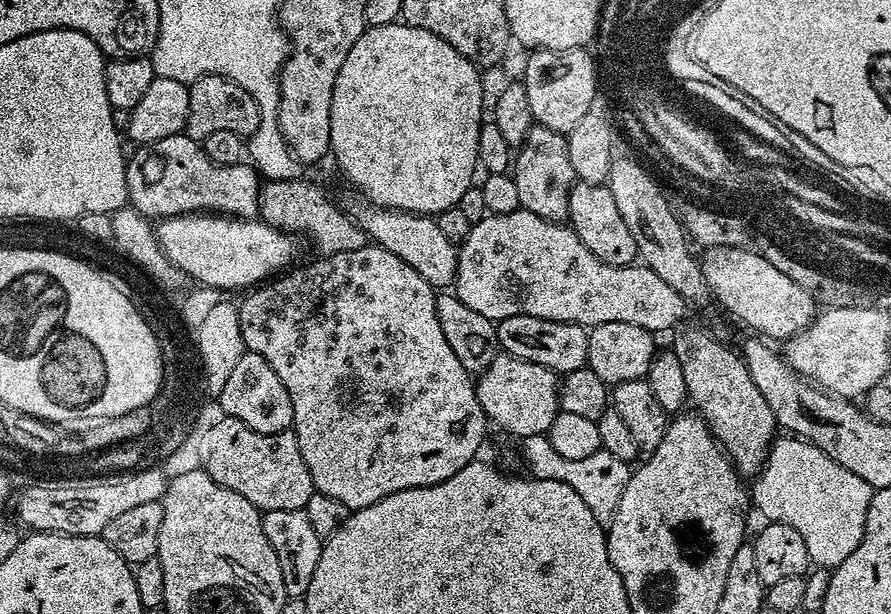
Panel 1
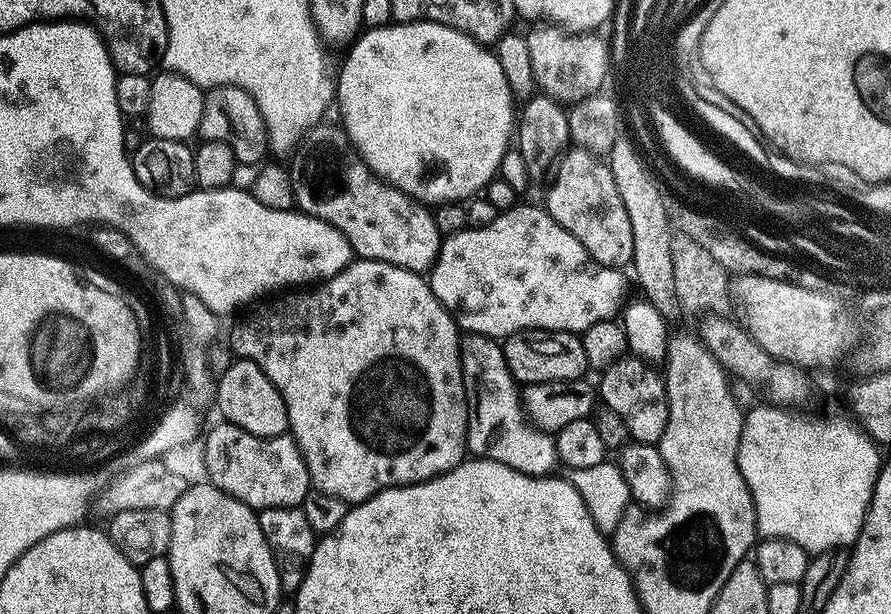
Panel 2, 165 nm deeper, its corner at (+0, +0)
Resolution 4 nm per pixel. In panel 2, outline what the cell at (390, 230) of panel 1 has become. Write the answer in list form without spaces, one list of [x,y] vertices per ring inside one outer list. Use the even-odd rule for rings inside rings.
[[[321,122],[311,128],[290,153],[292,161],[287,162],[286,169],[295,207],[337,228],[350,242],[357,257],[390,262],[411,272],[427,273],[440,252],[442,239],[435,215],[420,201],[375,176],[360,157],[360,153],[352,147],[352,141],[348,139],[343,127],[328,123]]]

